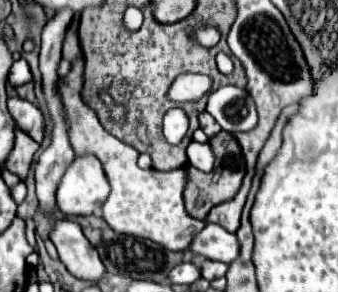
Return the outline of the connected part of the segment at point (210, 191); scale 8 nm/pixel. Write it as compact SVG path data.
M220 132L216 134L214 138L210 138L210 146L214 150L214 156L216 156L216 164L214 164L214 170L210 174L202 174L202 172L190 172L190 184L188 184L188 190L186 190L186 210L190 216L194 218L200 218L204 220L208 216L208 212L216 206L216 204L222 204L230 198L236 196L236 192L240 190L242 186L242 178L246 174L246 162L244 162L244 156L242 156L242 150L240 150L240 144L236 142L236 138L230 134L230 132Z

